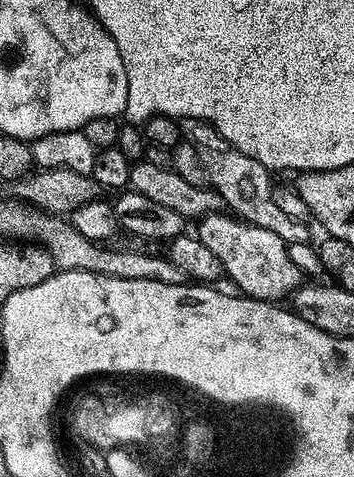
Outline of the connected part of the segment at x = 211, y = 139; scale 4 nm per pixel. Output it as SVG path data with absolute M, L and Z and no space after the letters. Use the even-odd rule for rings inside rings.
M187 118L181 123L181 127L183 139L198 147L200 164L204 164L209 188L223 199L230 198L229 209L237 217L249 225L259 226L268 232L276 232L276 236L280 236L280 240L288 244L311 241L309 225L306 222L292 220L292 216L287 216L276 205L276 200L272 200L272 174L264 164L260 164L260 160L244 156L240 148L228 144L228 140L224 140L224 136L220 136L220 132L216 132L216 128L209 122L197 122L194 118Z

